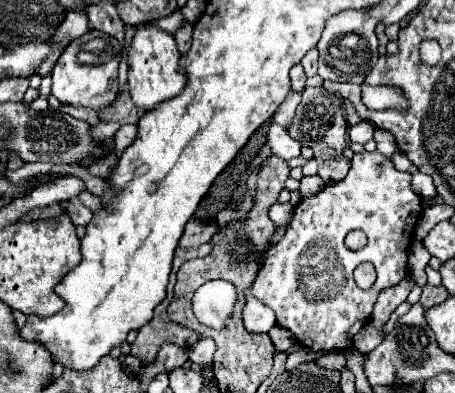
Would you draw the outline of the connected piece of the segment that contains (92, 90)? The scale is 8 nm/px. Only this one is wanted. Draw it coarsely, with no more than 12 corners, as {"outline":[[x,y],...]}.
{"outline":[[89,30],[53,68],[51,94],[103,110],[117,98],[121,46]]}

